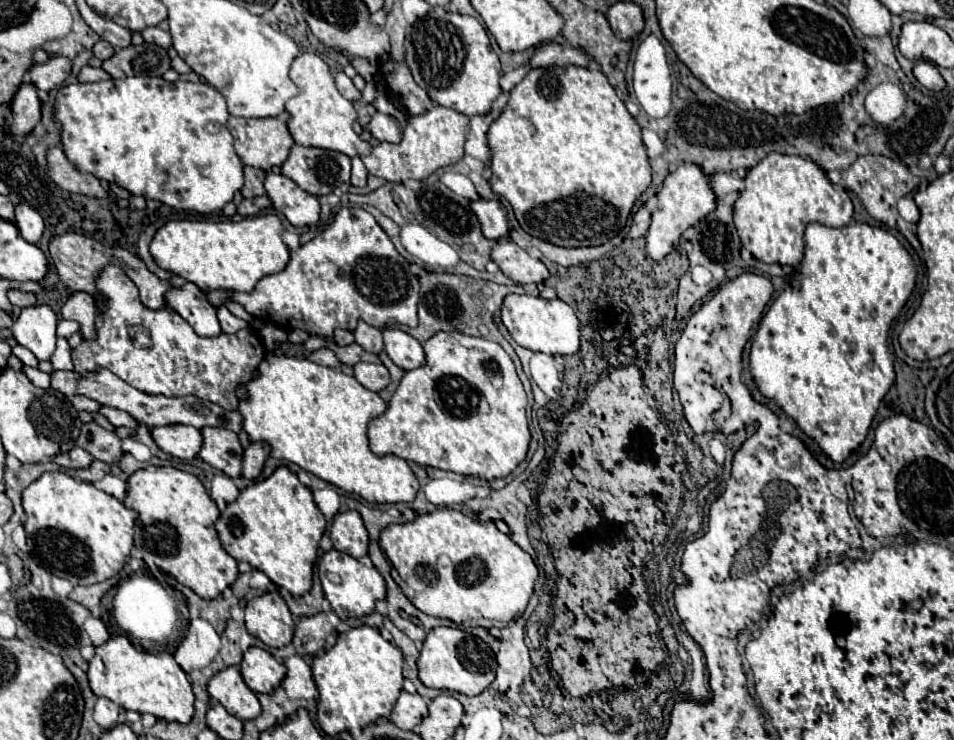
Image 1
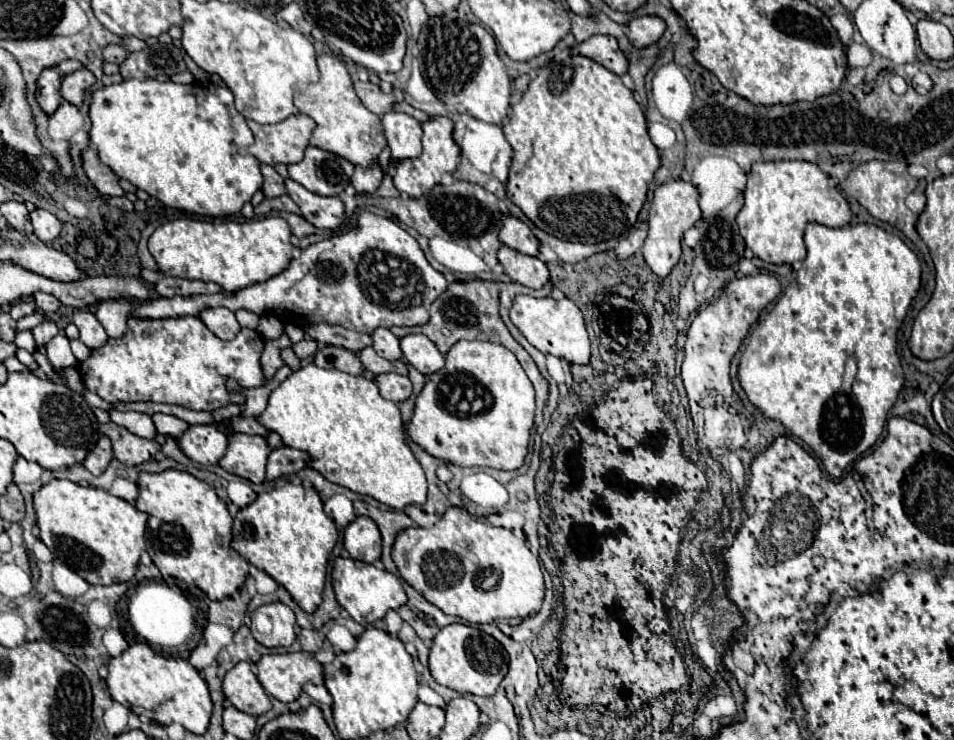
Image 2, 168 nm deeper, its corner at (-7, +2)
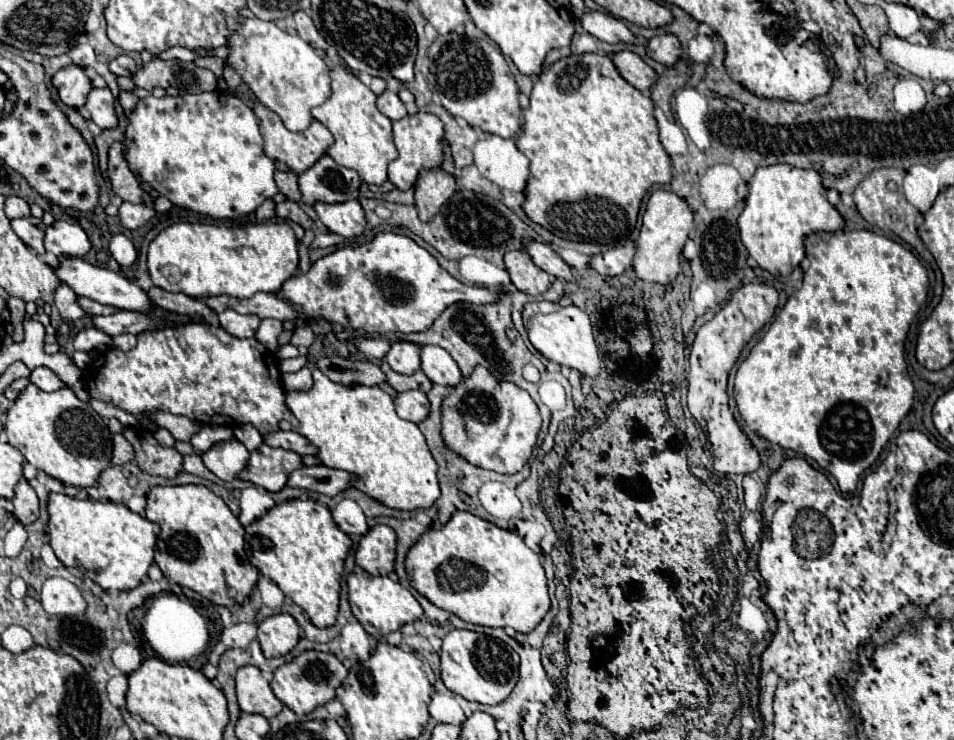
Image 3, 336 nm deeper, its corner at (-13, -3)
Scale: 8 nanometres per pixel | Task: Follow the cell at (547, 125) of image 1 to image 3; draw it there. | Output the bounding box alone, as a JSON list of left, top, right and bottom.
[517,55,671,245]

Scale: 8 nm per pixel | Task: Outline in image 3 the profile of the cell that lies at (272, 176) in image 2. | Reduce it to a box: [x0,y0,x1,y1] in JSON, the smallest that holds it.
[275,171,301,201]

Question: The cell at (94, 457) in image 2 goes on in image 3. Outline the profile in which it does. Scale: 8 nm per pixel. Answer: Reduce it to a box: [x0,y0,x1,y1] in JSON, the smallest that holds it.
[111,435,135,465]

